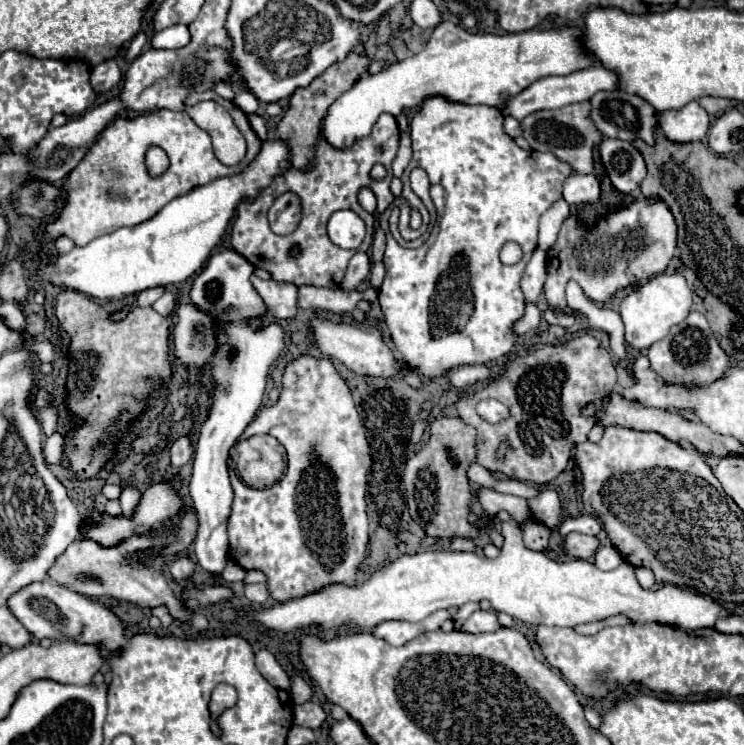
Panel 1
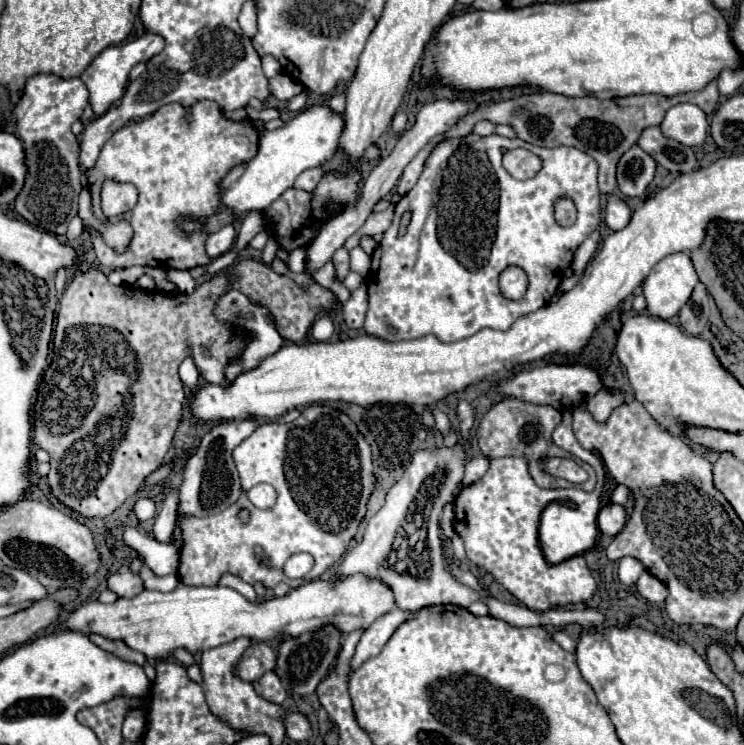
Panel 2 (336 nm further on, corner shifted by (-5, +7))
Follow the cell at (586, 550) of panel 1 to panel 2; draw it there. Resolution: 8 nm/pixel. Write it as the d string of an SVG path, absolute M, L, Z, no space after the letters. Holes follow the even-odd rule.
M607 504L599 510L597 526L603 536L617 536L625 526L625 510L617 504Z

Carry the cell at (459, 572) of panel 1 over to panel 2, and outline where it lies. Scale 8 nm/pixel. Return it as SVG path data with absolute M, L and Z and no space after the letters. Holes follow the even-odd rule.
M351 574L347 578L317 578L311 582L301 584L299 588L291 590L283 598L271 598L271 600L257 600L251 602L245 596L241 596L237 590L227 588L227 586L187 586L181 578L179 584L173 592L153 592L153 590L143 590L141 594L133 598L119 598L113 604L103 604L103 602L87 602L79 606L75 612L67 616L61 628L81 632L85 636L99 634L109 640L123 640L129 648L145 654L149 660L161 660L169 656L175 648L185 648L187 652L203 652L207 648L215 648L219 644L231 642L235 638L249 638L249 640L259 640L267 642L273 638L283 638L291 636L297 638L303 632L317 632L325 626L337 626L343 634L351 634L355 630L367 630L377 618L385 616L395 608L395 596L393 590L367 574Z

